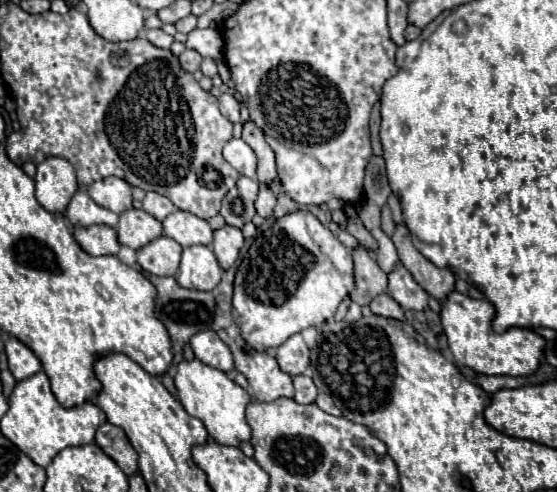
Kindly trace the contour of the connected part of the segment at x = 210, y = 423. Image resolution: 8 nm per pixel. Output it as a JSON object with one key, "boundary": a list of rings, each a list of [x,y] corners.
{"boundary":[[[198,359],[182,361],[178,365],[178,373],[174,377],[174,383],[178,389],[178,399],[184,405],[184,409],[192,417],[200,419],[204,423],[204,427],[208,429],[210,437],[214,437],[220,445],[240,447],[240,443],[250,441],[252,429],[246,423],[244,411],[246,411],[248,403],[252,401],[252,397],[246,393],[246,389],[236,385],[226,373],[222,373],[220,369],[214,369]]]}

